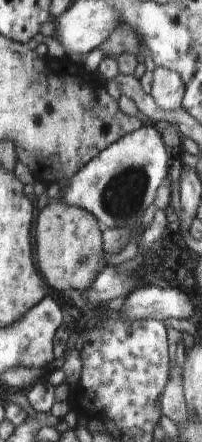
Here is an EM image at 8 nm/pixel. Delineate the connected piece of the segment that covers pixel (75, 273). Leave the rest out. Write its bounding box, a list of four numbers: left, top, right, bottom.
[36,199,107,292]

